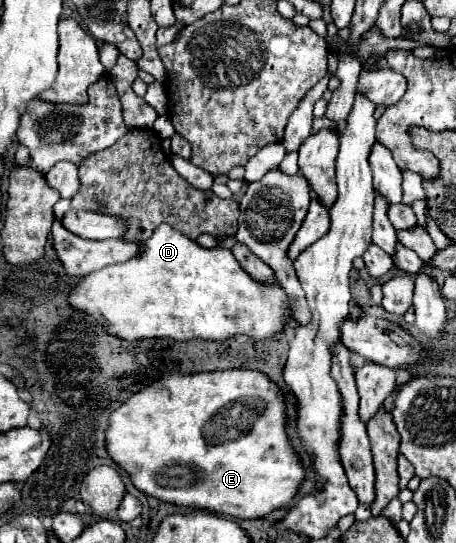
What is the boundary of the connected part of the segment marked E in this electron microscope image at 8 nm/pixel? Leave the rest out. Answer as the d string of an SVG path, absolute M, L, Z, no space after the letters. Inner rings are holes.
M259 370L167 374L141 388L109 416L105 440L109 456L129 474L139 492L219 516L263 518L289 504L305 478L305 470L285 434L285 402L281 392Z

